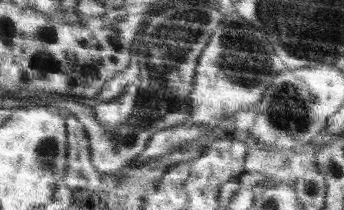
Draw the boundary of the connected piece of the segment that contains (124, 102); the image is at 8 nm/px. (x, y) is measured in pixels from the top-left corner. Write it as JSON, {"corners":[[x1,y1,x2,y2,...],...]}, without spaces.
{"corners":[[134,83,134,85,124,88,124,91,126,93,116,101,110,101,110,103,104,104,104,107,99,104,94,109,97,120,105,127,118,127,122,123,126,123,129,116,132,115,140,87,136,87,136,83]]}

